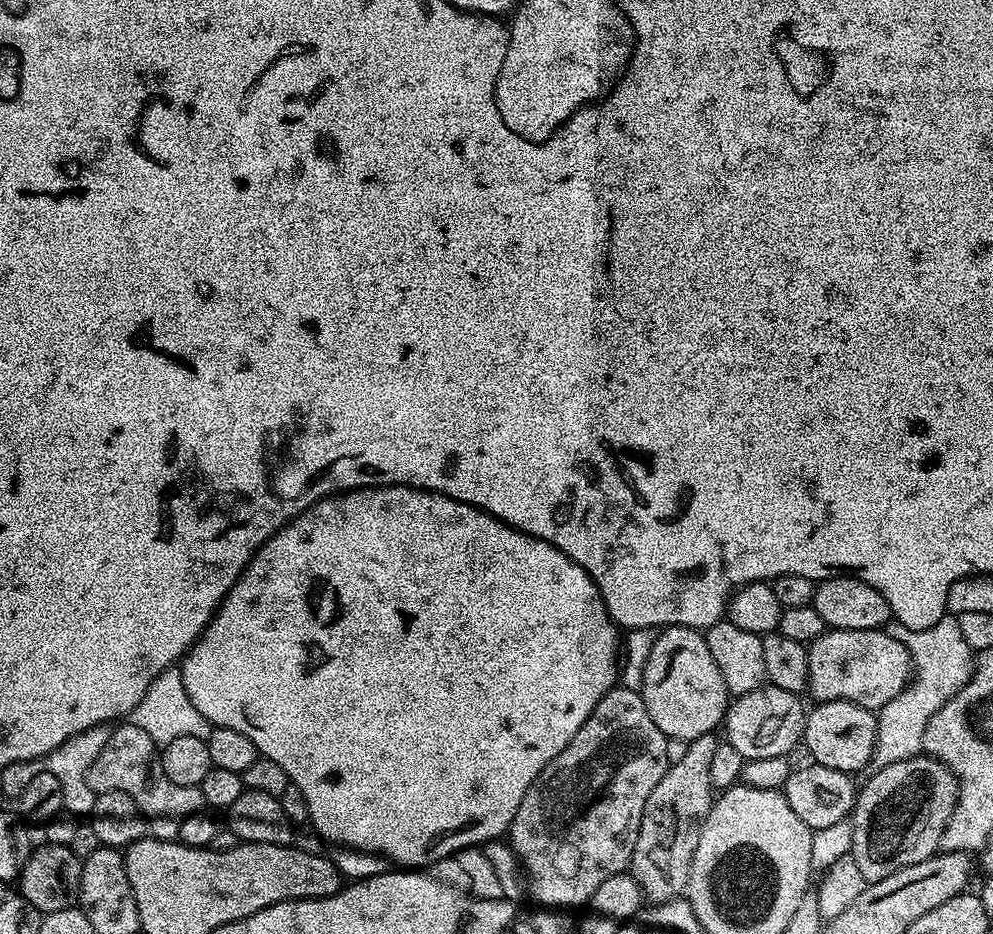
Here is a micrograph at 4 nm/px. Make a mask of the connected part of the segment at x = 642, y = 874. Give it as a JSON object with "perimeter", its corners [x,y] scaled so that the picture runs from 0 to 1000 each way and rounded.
{"perimeter":[[[717,786],[694,792],[688,813],[674,817],[671,829],[667,829],[667,837],[663,837],[663,842],[659,842],[659,846],[655,849],[655,854],[651,854],[651,863],[642,889],[642,901],[638,906],[636,915],[634,936],[642,944],[642,949],[649,952],[650,960],[657,968],[680,964],[692,956],[695,927],[699,923],[699,910],[703,910],[703,893],[707,893],[711,872],[717,865],[719,855],[719,845],[715,837],[715,815],[722,796],[722,789]]]}

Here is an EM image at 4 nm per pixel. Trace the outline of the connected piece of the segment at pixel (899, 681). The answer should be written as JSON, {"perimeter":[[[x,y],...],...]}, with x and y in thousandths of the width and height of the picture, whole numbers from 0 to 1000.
{"perimeter":[[[884,672],[876,675],[831,675],[823,685],[813,691],[814,736],[819,751],[851,749],[869,758],[885,760],[892,756],[908,739],[913,737],[920,724],[918,706],[904,687],[893,677]]]}

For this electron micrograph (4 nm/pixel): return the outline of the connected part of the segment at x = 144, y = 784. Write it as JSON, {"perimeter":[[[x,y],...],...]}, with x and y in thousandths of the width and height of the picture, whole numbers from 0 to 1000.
{"perimeter":[[[125,774],[117,777],[122,779],[114,778],[110,783],[107,799],[103,799],[103,807],[99,807],[99,812],[95,812],[95,820],[91,820],[89,836],[93,847],[98,850],[103,848],[131,850],[131,854],[135,854],[135,859],[145,868],[146,874],[154,879],[174,878],[174,882],[161,882],[158,887],[156,883],[155,891],[158,896],[180,896],[181,884],[177,880],[206,864],[203,846],[200,843],[179,842],[179,837],[171,837],[171,833],[167,833],[165,821],[161,818],[159,798],[155,794],[155,790],[151,790],[151,786],[147,786],[147,782],[143,782],[139,776]]]}

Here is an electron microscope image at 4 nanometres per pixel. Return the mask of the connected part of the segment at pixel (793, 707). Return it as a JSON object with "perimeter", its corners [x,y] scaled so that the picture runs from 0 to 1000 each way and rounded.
{"perimeter":[[[776,734],[755,739],[755,743],[740,746],[734,753],[727,776],[727,784],[733,787],[730,788],[731,796],[739,799],[739,803],[743,803],[743,807],[747,807],[750,814],[794,809],[797,801],[801,797],[805,798],[810,787],[812,757],[806,748],[801,741]]]}

